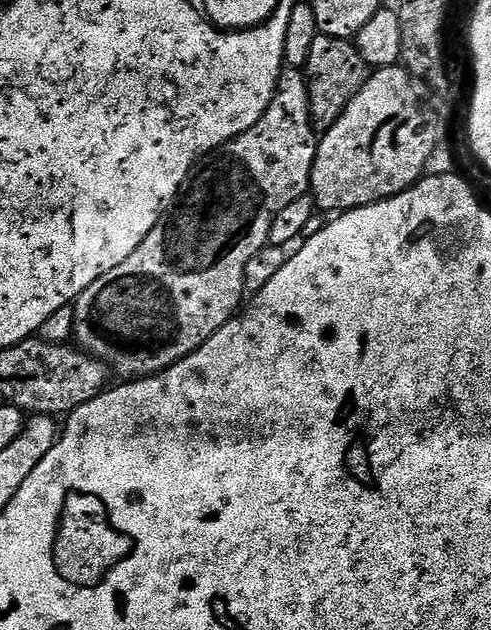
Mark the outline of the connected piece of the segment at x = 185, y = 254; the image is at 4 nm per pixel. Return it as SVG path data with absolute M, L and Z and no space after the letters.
M285 69L281 71L280 80L276 86L276 95L270 101L264 116L253 127L246 129L246 133L234 137L229 143L223 143L218 150L208 152L207 155L201 158L200 162L195 163L192 166L192 171L186 177L186 181L180 187L176 202L172 204L170 210L160 220L160 224L148 234L146 241L142 241L142 245L138 245L138 249L134 249L134 253L130 253L130 257L126 257L126 261L122 261L122 265L114 265L114 269L110 269L110 273L102 273L102 277L98 277L98 281L91 283L74 300L76 308L74 339L81 348L91 348L92 339L98 338L101 331L102 334L109 335L114 342L121 343L128 351L107 351L104 347L96 347L91 348L90 354L108 364L115 374L117 371L121 375L119 377L121 380L147 379L149 375L159 375L160 372L165 371L168 367L173 367L175 363L182 361L190 353L197 351L207 339L214 337L214 333L218 333L218 329L222 329L222 325L226 325L234 318L242 307L240 298L246 295L244 288L246 265L249 264L250 259L259 250L268 246L268 238L270 237L270 229L274 225L274 217L278 217L278 213L282 213L282 209L286 209L286 205L290 205L290 201L298 201L298 197L309 194L312 185L312 170L316 160L316 148L318 146L318 132L312 125L311 104L312 102L308 96L308 80L304 78L303 70Z

